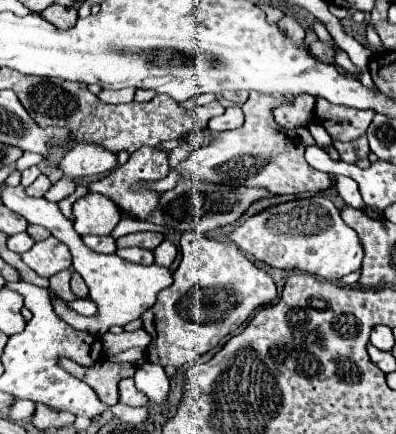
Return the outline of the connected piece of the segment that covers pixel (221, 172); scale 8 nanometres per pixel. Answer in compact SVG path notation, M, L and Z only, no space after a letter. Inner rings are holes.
M250 92L248 102L242 106L246 120L236 130L220 132L208 146L194 150L180 170L172 170L164 180L146 184L156 192L172 190L182 174L196 174L210 184L228 184L228 186L248 186L248 188L268 188L274 194L302 194L302 192L322 192L332 186L332 176L310 168L304 160L306 146L314 146L308 130L300 130L300 136L294 138L276 124L272 110L284 104L290 104L288 98L274 98L260 92Z

